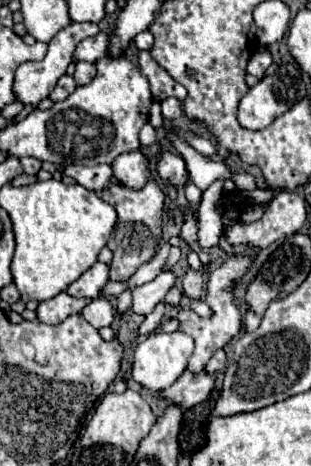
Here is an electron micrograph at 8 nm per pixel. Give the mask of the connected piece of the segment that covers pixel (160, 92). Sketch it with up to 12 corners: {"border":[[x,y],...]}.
{"border":[[148,51],[138,65],[150,81],[154,101],[184,99],[186,89],[174,81]]}

